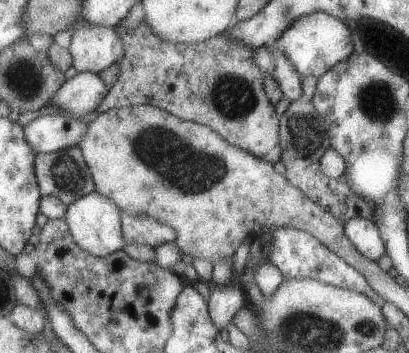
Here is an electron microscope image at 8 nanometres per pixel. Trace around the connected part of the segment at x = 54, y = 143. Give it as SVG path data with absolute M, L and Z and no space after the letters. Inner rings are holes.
M38 116L24 126L23 134L34 153L52 153L77 147L86 133L87 124L69 116Z

